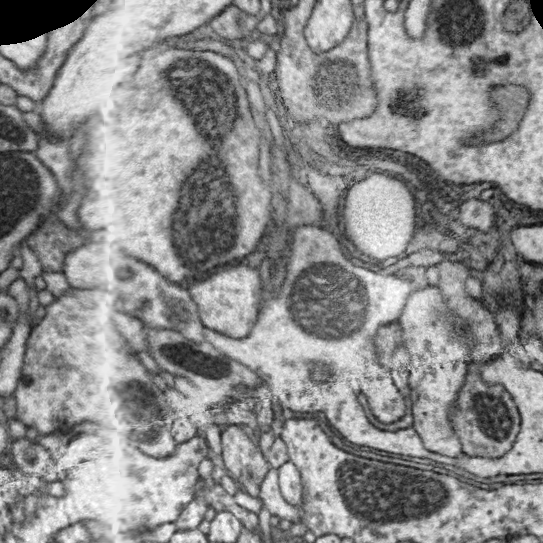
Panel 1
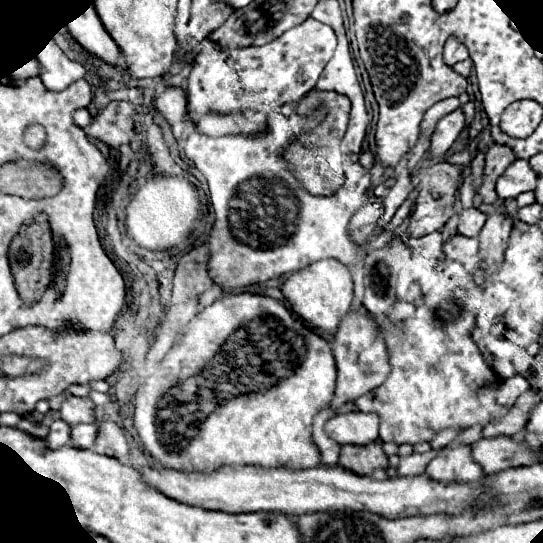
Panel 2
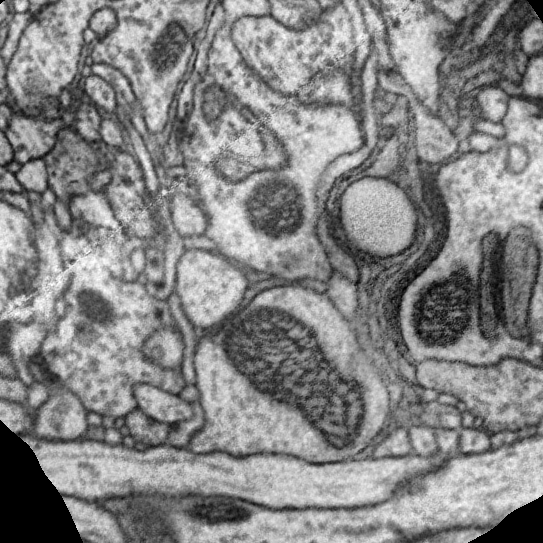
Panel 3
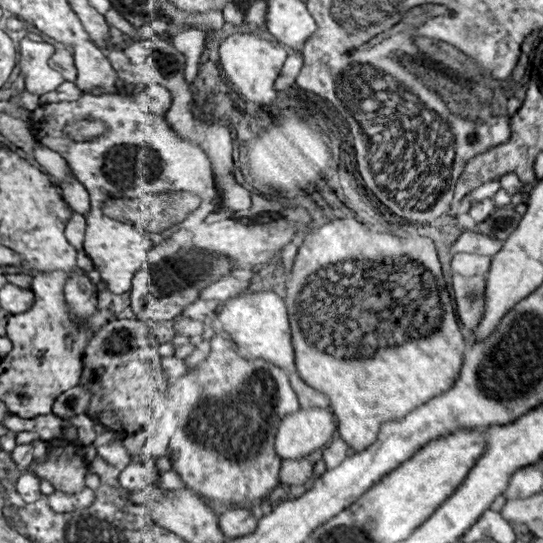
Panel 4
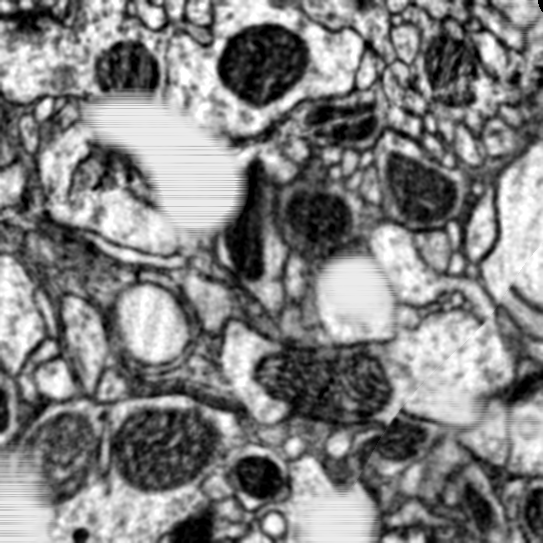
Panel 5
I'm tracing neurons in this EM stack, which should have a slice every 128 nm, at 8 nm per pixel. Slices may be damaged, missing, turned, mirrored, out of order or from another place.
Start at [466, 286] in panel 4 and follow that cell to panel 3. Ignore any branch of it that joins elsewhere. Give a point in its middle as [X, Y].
[395, 444]

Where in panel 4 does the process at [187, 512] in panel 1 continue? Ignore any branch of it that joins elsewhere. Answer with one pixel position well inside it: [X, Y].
[22, 454]

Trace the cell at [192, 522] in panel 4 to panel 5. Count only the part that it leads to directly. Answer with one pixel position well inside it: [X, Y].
[498, 139]

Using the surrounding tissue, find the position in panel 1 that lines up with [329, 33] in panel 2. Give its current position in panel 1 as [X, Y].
[445, 450]

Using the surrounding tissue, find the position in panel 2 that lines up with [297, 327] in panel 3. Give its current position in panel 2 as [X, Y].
[231, 330]

